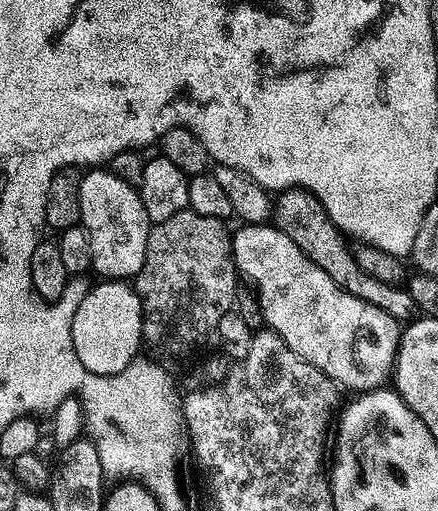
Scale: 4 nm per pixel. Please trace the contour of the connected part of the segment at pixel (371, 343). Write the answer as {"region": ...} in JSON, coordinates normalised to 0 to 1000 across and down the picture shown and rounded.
{"region":[[[580,436],[557,440],[546,446],[548,454],[530,460],[530,505],[539,509],[539,519],[550,540],[557,538],[566,546],[584,552],[580,571],[594,591],[594,605],[600,622],[607,626],[610,638],[644,659],[653,667],[653,675],[662,679],[680,695],[735,724],[774,751],[779,759],[797,757],[804,769],[829,769],[833,765],[854,765],[879,755],[877,750],[897,740],[900,720],[904,714],[904,685],[913,681],[913,652],[918,646],[916,626],[890,620],[890,613],[881,613],[872,605],[863,605],[863,597],[845,597],[836,589],[826,589],[817,581],[808,581],[799,573],[790,573],[772,556],[753,542],[753,534],[744,534],[744,526],[735,526],[726,519],[717,519],[717,511],[708,511],[708,503],[699,495],[689,495],[689,487],[680,479],[671,479],[671,472],[662,472],[662,464],[653,464],[653,456],[644,456],[628,440],[605,440],[598,436]]]}

